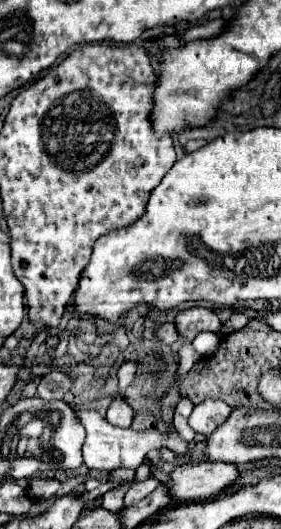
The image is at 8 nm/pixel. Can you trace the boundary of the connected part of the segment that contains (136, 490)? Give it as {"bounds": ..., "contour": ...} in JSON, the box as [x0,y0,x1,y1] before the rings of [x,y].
{"bounds":[124,478,160,506],"contour":[[[148,478],[148,480],[142,480],[142,482],[132,482],[130,488],[126,490],[126,496],[124,496],[124,504],[126,506],[132,506],[136,502],[140,502],[144,496],[148,496],[160,482],[154,480],[154,478]]]}

